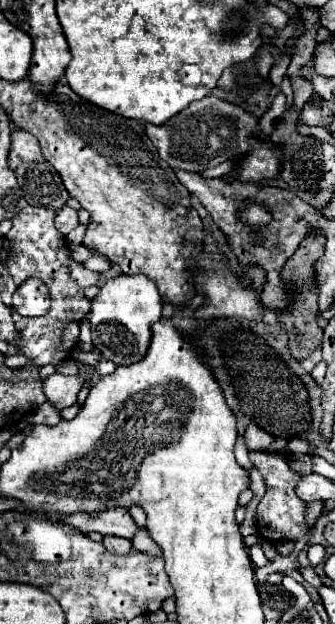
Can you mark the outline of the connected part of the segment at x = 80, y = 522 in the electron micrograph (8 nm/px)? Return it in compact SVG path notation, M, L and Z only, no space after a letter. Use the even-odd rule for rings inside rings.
M107 509L101 511L101 515L73 515L69 519L63 519L71 527L81 529L83 533L99 531L103 535L119 535L125 539L133 539L135 533L141 531L141 527L133 521L131 513L127 509Z

